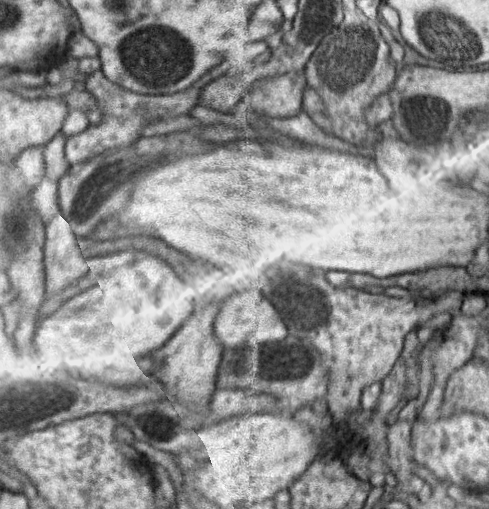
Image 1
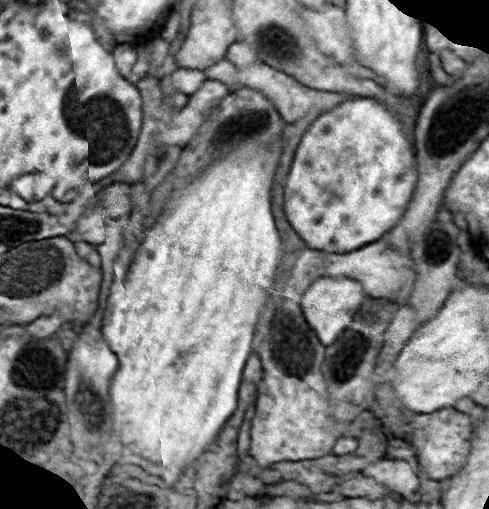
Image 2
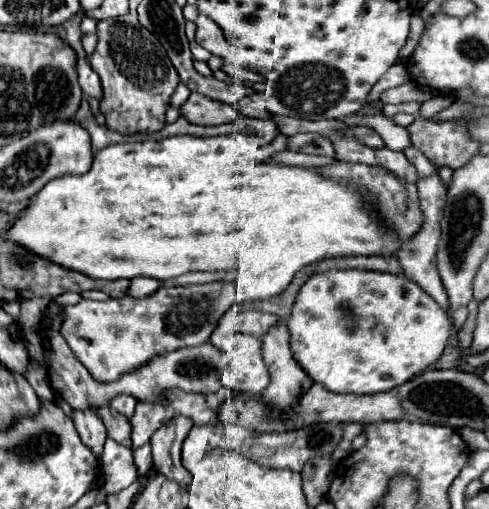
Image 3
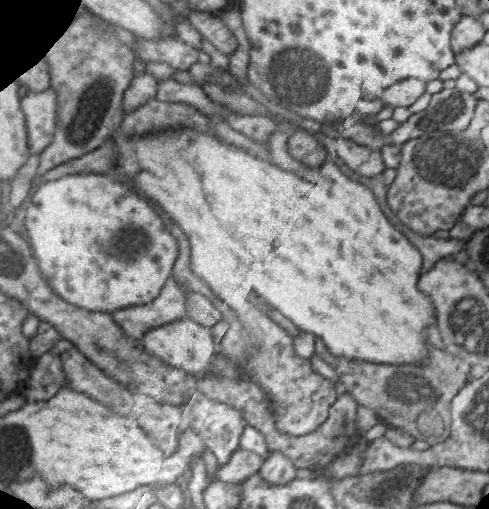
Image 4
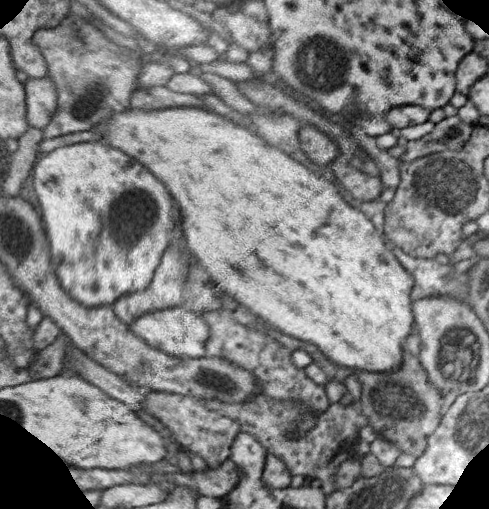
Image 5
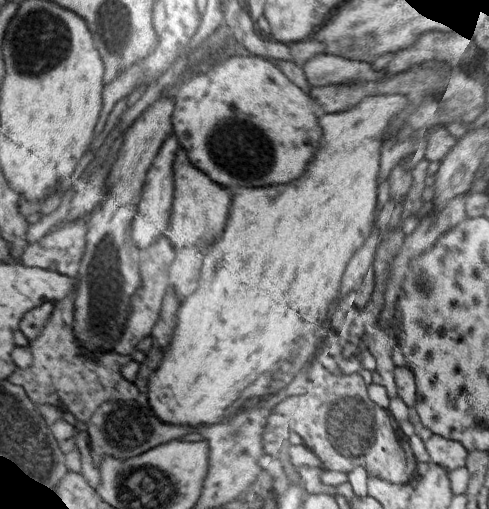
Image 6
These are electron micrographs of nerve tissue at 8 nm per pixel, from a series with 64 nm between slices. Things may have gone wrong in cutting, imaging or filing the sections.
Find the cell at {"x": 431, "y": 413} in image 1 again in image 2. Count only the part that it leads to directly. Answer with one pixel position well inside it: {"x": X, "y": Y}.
{"x": 315, "y": 507}

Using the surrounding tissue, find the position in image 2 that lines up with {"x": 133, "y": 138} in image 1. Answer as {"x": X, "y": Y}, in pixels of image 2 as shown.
{"x": 185, "y": 144}

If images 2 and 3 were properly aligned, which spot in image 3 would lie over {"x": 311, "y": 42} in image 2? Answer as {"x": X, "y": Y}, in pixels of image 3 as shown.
{"x": 481, "y": 247}

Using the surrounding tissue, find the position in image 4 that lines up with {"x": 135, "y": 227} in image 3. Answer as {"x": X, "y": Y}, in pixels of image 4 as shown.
{"x": 345, "y": 292}

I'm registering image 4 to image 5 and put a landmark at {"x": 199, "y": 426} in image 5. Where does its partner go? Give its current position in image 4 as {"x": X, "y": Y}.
{"x": 208, "y": 416}

